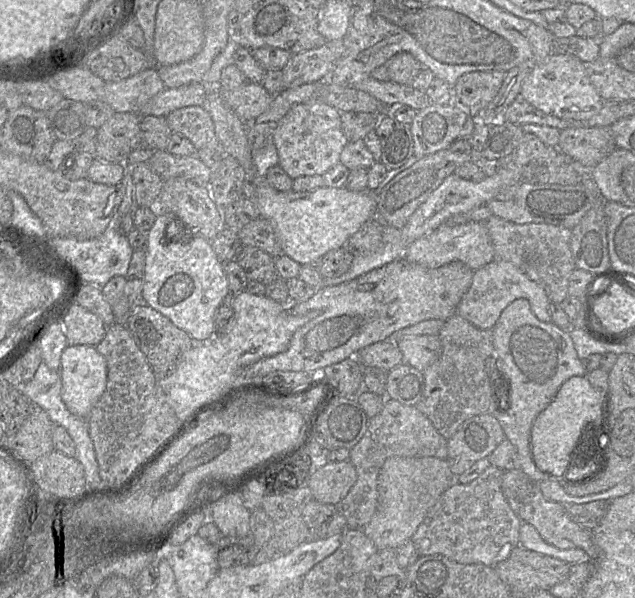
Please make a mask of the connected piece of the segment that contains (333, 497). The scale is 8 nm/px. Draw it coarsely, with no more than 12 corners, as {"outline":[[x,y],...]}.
{"outline":[[328,461],[307,480],[314,500],[337,505],[357,480],[349,461]]}

